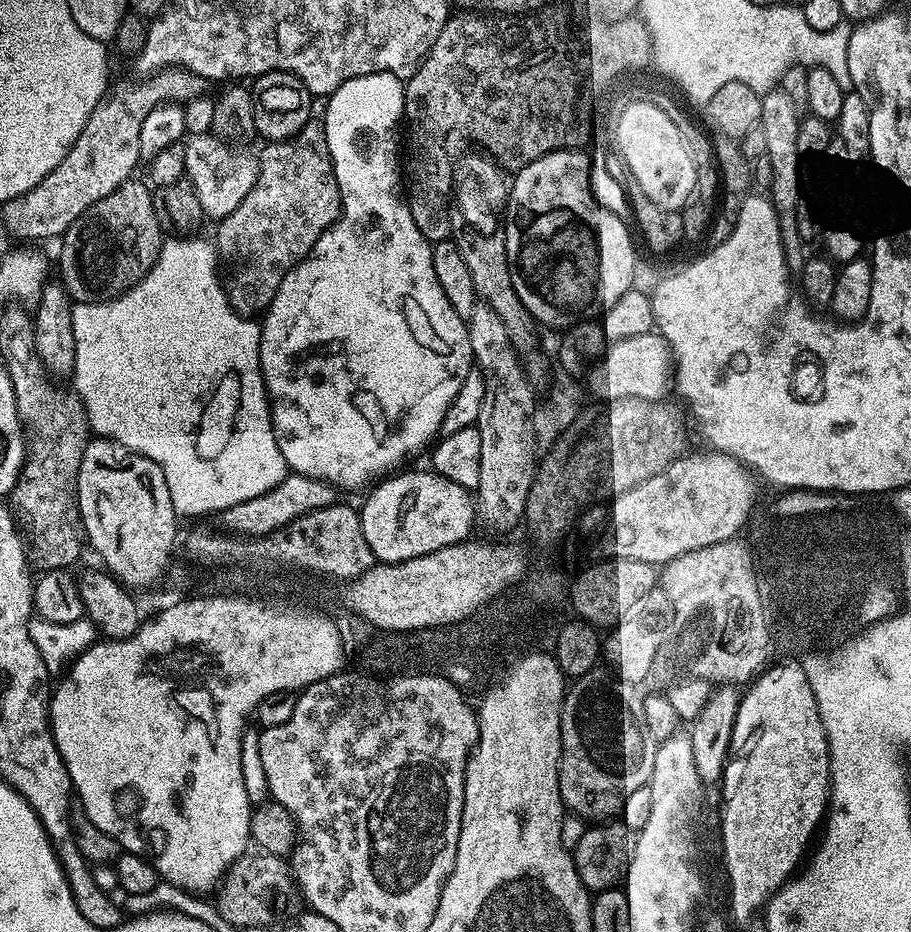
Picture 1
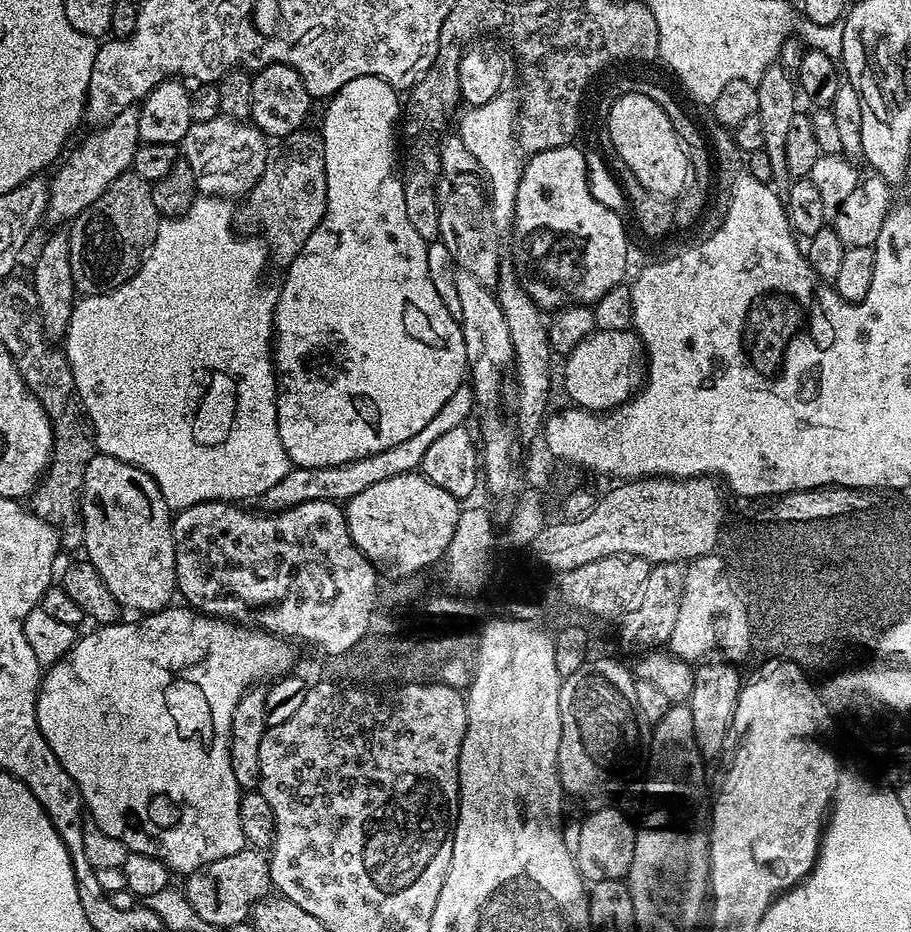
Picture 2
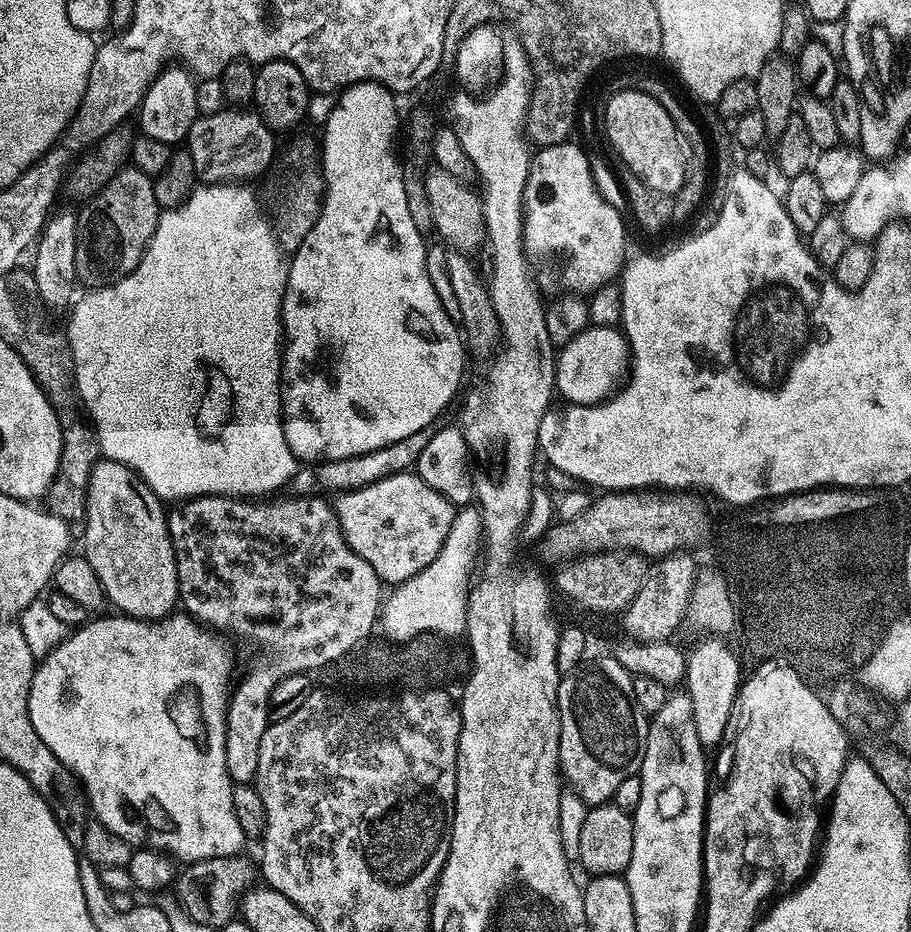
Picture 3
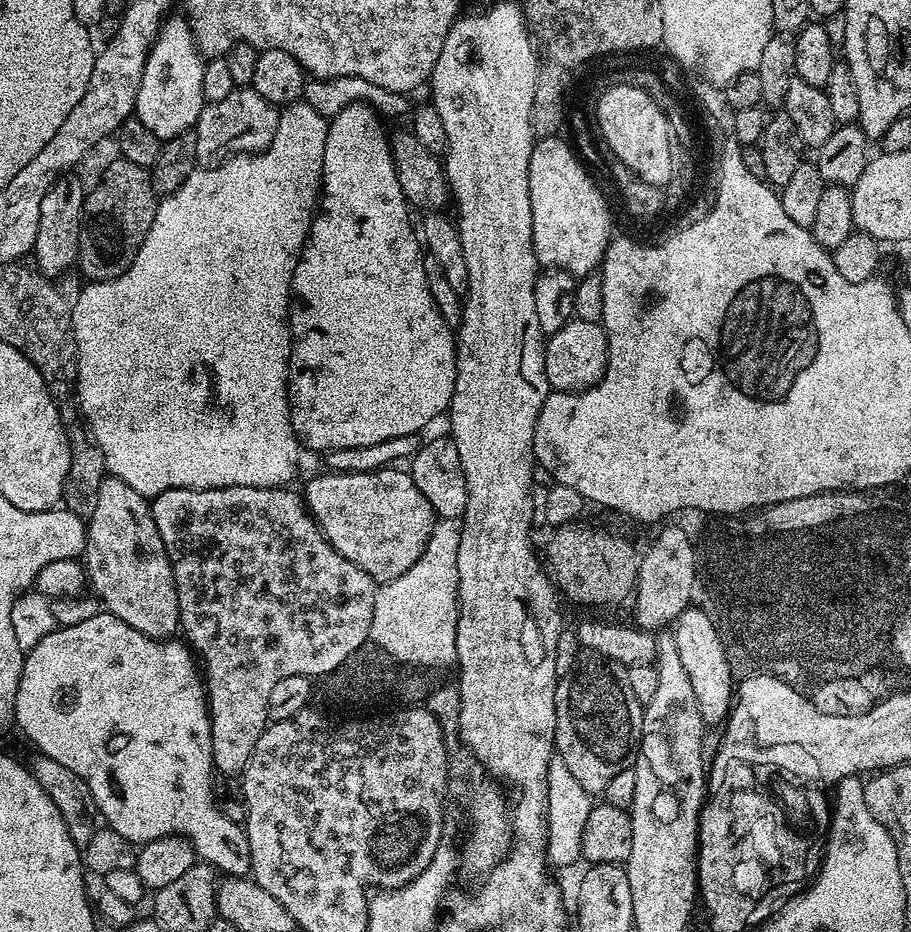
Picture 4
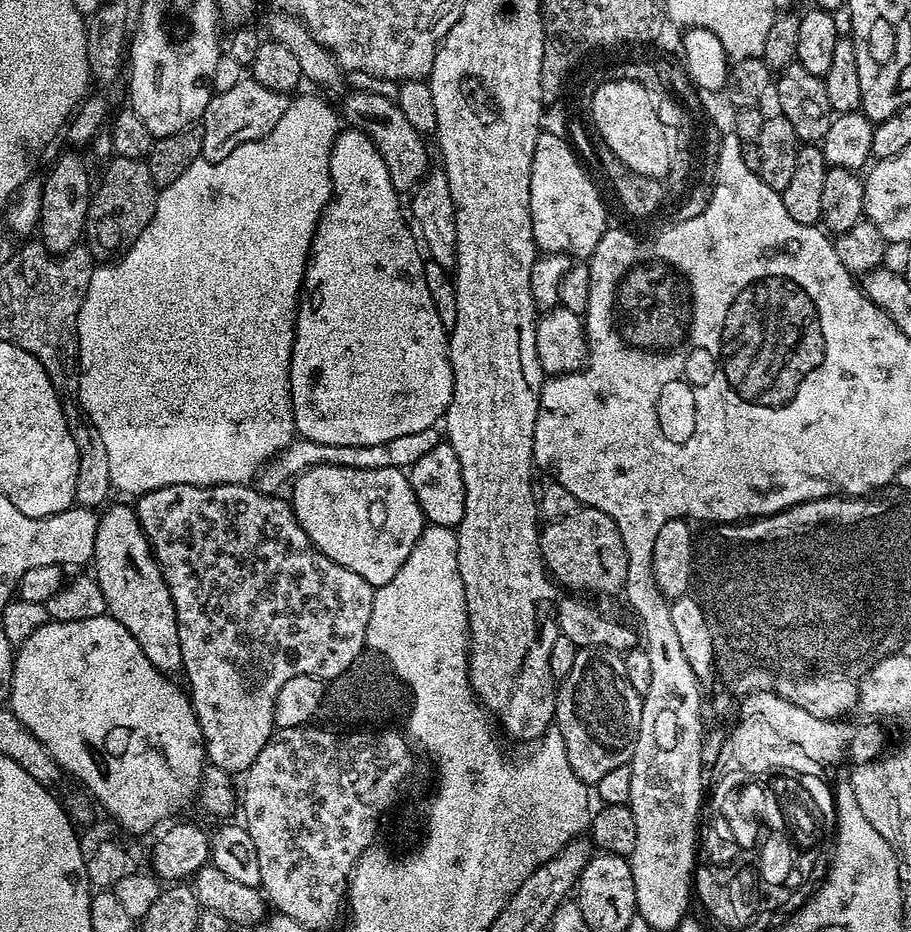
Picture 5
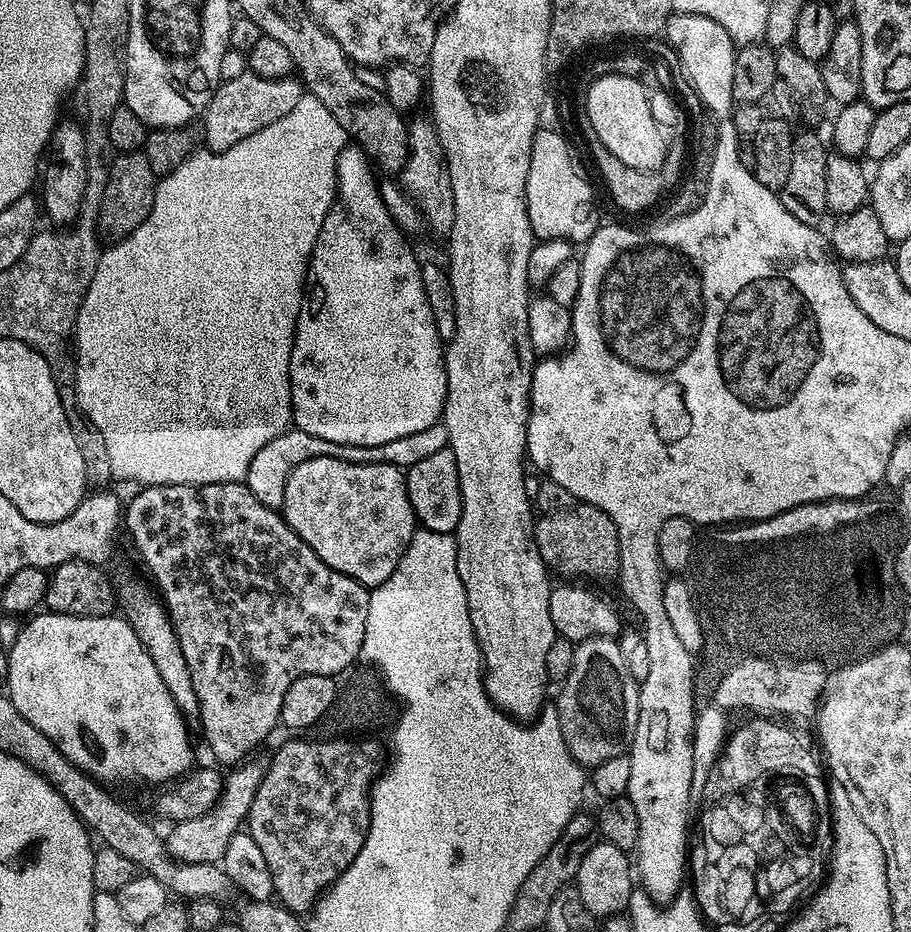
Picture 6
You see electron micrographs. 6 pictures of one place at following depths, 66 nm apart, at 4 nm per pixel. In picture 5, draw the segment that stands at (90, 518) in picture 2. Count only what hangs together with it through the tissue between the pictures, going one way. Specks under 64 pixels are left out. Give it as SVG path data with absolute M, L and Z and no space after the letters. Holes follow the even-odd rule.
M131 503L116 504L113 508L107 508L103 509L100 516L100 527L96 530L96 545L91 559L91 563L96 564L94 575L98 586L102 586L102 594L106 594L107 615L113 616L119 624L126 626L126 630L130 630L130 634L134 634L138 646L142 646L142 654L146 654L146 658L150 658L157 668L183 669L182 646L178 634L174 598L166 586L160 563L152 552L148 535L142 530L140 520L136 517L136 509Z

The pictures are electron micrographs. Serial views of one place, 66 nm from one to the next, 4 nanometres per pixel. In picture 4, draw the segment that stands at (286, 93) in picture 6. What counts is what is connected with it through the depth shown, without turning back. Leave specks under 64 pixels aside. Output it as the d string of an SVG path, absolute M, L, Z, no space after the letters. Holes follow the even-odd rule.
M235 87L220 102L205 103L196 119L196 162L202 168L217 168L234 156L243 156L254 152L262 152L270 146L274 134L278 130L280 112L277 105L266 102L262 94L252 87Z

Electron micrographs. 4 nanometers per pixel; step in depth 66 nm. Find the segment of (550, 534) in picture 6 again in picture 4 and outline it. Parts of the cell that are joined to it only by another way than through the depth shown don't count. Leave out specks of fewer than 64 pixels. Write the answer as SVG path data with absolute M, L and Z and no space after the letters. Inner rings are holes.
M584 523L563 524L548 540L546 564L557 589L580 604L616 604L627 596L629 599L640 569L638 548L636 552L635 546L624 536Z

